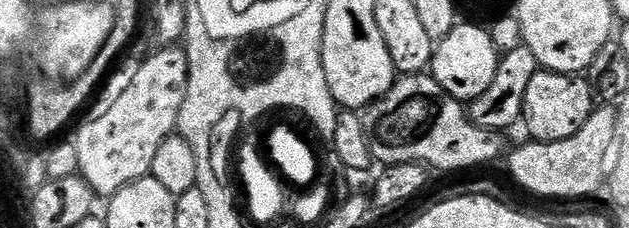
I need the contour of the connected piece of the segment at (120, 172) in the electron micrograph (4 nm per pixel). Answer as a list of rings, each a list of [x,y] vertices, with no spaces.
[[[169,44],[161,49],[165,50],[155,51],[134,72],[133,79],[125,86],[125,91],[98,118],[83,123],[77,130],[75,143],[78,148],[79,177],[93,189],[94,195],[111,196],[135,180],[150,177],[149,169],[151,164],[155,164],[155,151],[159,148],[159,144],[163,144],[163,140],[174,137],[179,112],[183,108],[183,100],[187,92],[189,61],[180,45]]]

